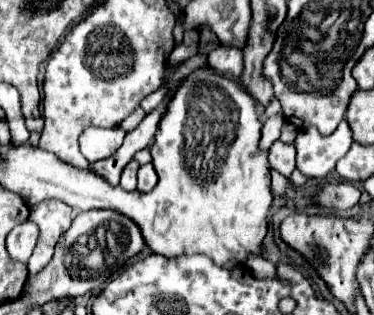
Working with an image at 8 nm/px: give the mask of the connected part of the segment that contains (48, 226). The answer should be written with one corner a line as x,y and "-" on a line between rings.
44,200
32,208
30,220
40,226
40,236
28,260
28,272
38,274
50,262
58,238
72,224
72,208
58,200

